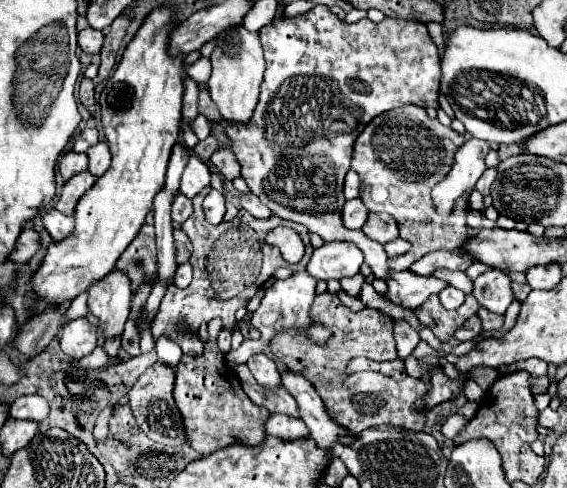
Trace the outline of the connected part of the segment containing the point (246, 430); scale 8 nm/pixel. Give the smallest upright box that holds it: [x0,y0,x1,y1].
[174,319,270,457]

